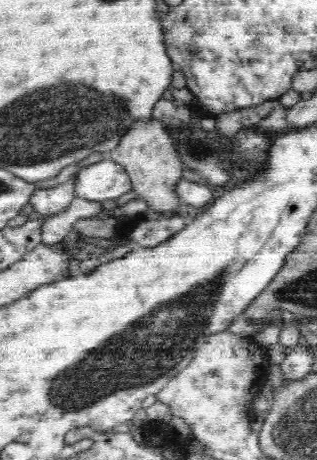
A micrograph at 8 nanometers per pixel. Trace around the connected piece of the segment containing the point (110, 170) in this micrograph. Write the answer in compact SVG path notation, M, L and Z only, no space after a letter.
M107 156L102 161L82 167L75 175L75 196L85 200L119 199L132 190L125 168Z

